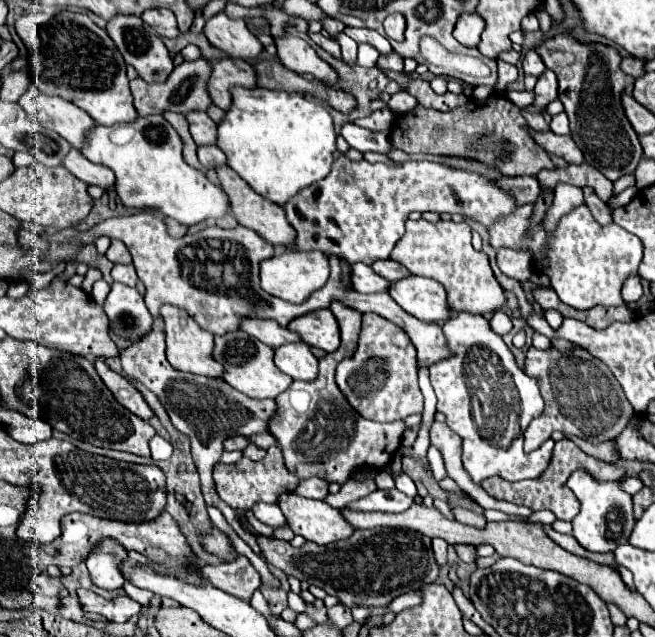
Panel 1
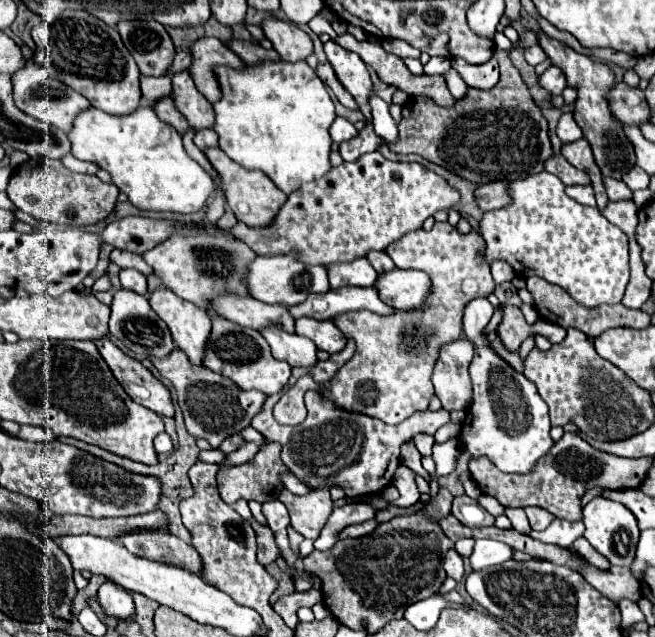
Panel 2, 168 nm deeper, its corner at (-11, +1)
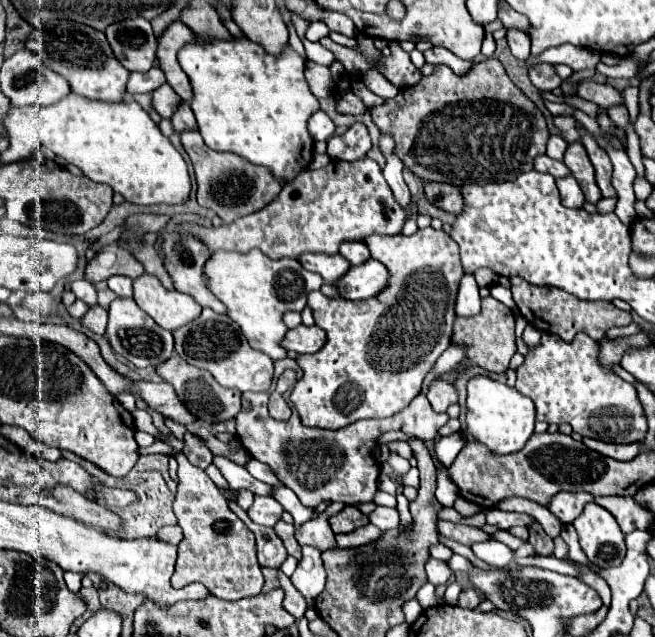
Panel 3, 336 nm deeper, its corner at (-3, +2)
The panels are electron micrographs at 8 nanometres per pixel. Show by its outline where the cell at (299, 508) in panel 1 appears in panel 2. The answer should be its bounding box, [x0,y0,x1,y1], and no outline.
[339,520,377,540]

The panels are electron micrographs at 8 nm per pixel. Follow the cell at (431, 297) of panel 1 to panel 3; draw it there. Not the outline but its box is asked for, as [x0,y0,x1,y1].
[339,259,387,299]

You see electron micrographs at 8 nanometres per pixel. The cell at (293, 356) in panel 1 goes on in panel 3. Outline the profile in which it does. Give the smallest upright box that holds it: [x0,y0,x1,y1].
[203,249,323,361]

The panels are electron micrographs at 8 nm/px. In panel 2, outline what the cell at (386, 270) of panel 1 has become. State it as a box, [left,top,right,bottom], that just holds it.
[367,250,395,274]

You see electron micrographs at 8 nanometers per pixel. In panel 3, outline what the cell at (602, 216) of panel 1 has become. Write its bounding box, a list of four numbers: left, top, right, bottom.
[565,141,601,203]

